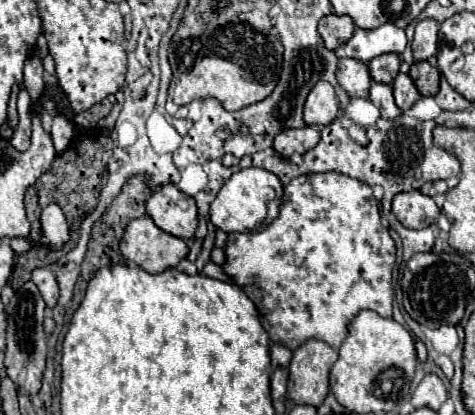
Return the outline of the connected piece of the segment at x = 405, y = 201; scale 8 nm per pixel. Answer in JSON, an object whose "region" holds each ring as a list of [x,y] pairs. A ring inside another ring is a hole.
{"region":[[[418,190],[396,194],[392,200],[392,212],[406,228],[426,228],[440,216],[440,208],[434,198],[424,196]]]}

